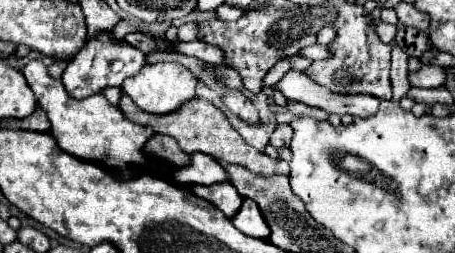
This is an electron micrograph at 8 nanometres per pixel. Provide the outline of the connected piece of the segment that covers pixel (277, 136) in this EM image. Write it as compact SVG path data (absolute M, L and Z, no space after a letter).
M279 124L271 136L271 146L273 148L281 148L281 146L289 146L293 136L293 130L289 124Z

